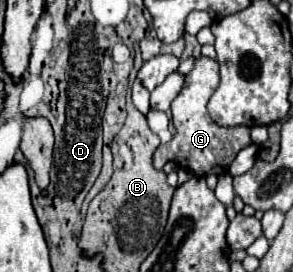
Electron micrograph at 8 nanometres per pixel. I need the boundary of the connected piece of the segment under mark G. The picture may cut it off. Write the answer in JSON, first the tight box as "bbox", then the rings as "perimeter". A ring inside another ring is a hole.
{"bbox":[154,57,250,177],"perimeter":[[[200,57],[194,65],[194,69],[186,75],[184,87],[178,93],[178,97],[172,101],[172,123],[176,127],[176,135],[172,137],[170,143],[160,145],[154,153],[154,169],[162,169],[166,161],[174,159],[178,165],[190,169],[190,173],[204,177],[208,173],[222,175],[228,171],[230,163],[238,155],[240,149],[248,147],[250,141],[250,127],[220,127],[216,125],[208,111],[206,103],[212,91],[218,87],[220,75],[218,75],[218,61]]]}

